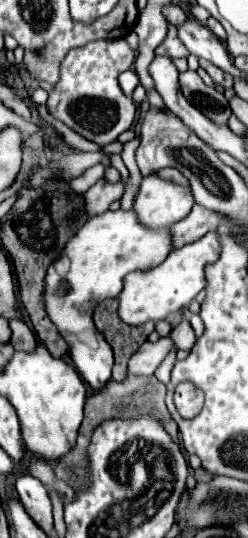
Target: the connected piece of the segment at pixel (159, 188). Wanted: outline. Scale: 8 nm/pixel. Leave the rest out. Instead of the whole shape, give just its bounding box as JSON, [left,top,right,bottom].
[134,174,194,228]

